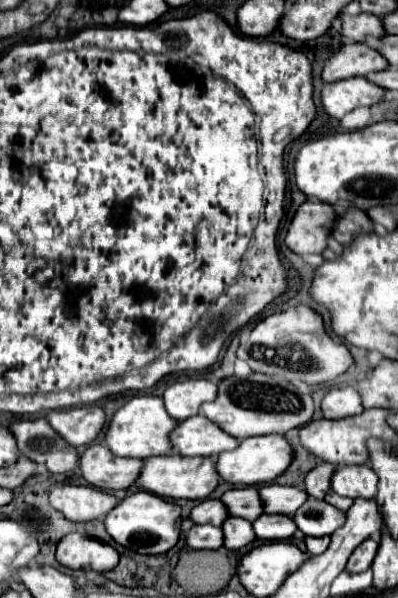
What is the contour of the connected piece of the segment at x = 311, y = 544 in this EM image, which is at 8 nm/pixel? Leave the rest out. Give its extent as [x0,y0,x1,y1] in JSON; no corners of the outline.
[306,537,330,555]

